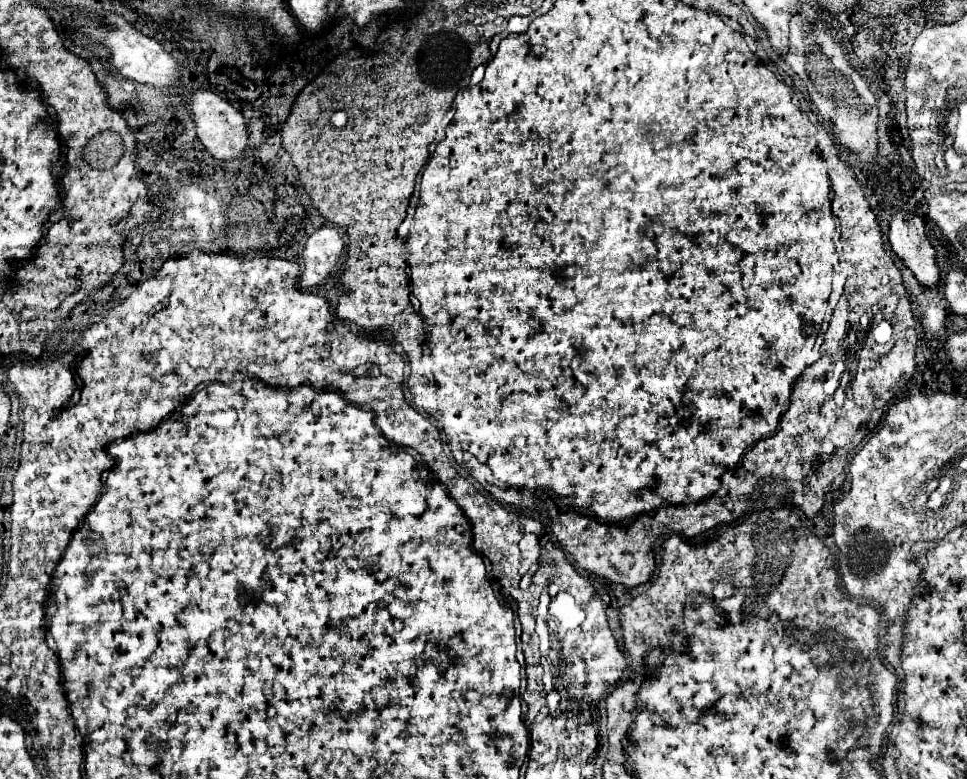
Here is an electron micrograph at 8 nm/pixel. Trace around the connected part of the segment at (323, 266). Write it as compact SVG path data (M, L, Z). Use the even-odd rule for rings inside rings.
M320 227L314 231L302 251L304 271L300 275L300 287L320 285L334 269L342 255L344 239L336 227Z

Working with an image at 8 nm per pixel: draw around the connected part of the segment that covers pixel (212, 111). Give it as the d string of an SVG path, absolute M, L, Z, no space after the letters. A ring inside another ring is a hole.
M196 89L196 91L188 93L186 107L188 107L188 113L192 115L194 125L196 125L196 135L200 139L200 143L216 159L238 159L242 155L248 135L246 135L246 121L240 115L240 111L236 111L222 97L218 97L212 91L206 91L206 89Z

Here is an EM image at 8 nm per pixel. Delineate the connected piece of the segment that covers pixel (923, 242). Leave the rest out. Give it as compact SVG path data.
M908 211L892 213L888 241L892 245L892 251L904 261L904 265L916 275L922 285L938 285L940 271L936 267L936 251L926 237L924 221L920 217Z

